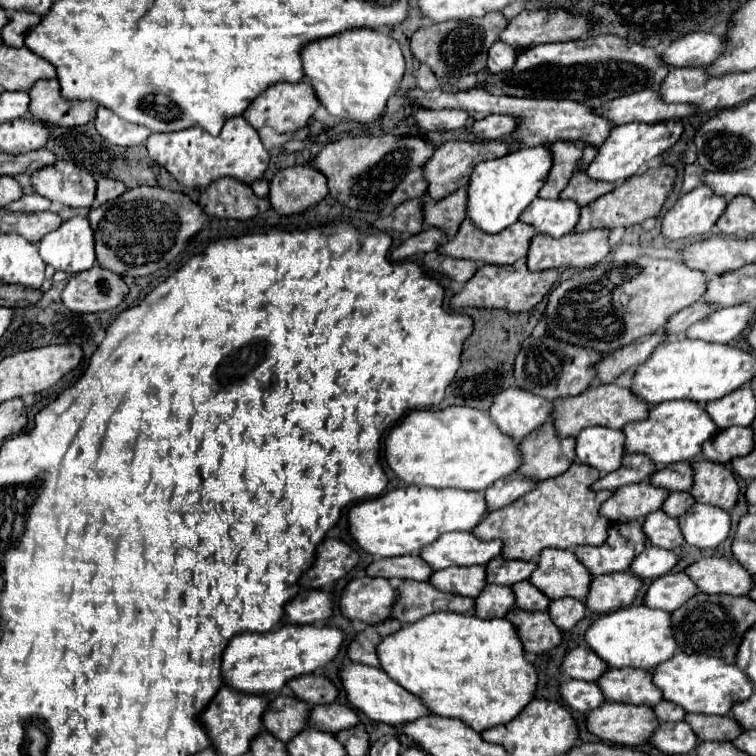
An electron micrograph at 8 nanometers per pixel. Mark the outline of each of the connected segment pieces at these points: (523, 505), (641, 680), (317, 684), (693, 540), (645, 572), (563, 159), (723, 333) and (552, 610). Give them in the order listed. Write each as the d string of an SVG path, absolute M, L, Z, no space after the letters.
M573 463L563 475L545 479L535 491L529 491L503 509L487 513L473 533L483 541L503 541L503 559L521 561L533 561L541 549L549 547L574 551L579 545L601 545L607 539L609 521L599 515L599 507L613 493L595 493L591 489L599 477L599 471L593 471L583 463Z
M631 667L607 669L597 679L597 685L603 691L603 697L615 703L655 705L663 699L661 691L651 683L651 673Z
M315 673L295 677L287 683L287 687L291 687L297 699L301 699L303 703L309 703L311 707L321 705L321 703L331 703L337 697L335 685L327 677L315 675Z
M697 503L697 511L689 511L677 517L677 521L685 541L699 549L717 547L727 539L731 529L731 519L727 511L703 503Z
M647 545L645 551L639 553L631 561L629 571L633 575L637 575L639 579L657 579L657 577L665 575L675 563L677 563L677 555L673 551Z
M551 143L549 149L553 153L553 167L547 177L547 183L539 191L539 197L557 199L563 187L567 187L571 175L577 173L583 151L575 143Z
M751 305L717 309L715 313L707 315L707 319L693 323L687 329L687 339L701 339L709 343L729 343L747 329L747 323L751 321L753 313L755 313L755 307Z
M563 597L563 599L555 599L549 603L549 615L551 621L561 629L571 629L579 619L583 619L585 615L585 605L579 599L573 597Z

